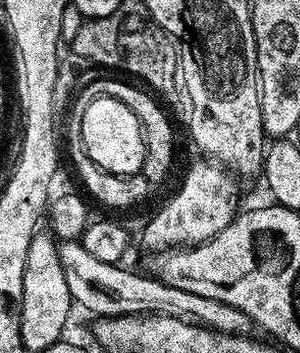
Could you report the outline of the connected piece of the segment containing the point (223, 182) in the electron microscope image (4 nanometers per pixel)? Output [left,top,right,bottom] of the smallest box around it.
[146,159,239,247]

